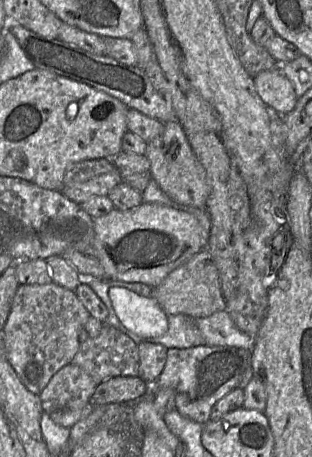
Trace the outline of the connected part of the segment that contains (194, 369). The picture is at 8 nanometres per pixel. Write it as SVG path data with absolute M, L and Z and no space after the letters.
M201 345L191 348L170 348L167 350L167 359L164 369L155 381L154 392L172 388L175 391L175 409L184 417L200 424L210 421L212 407L238 385L244 373L252 366L252 351L236 347Z

